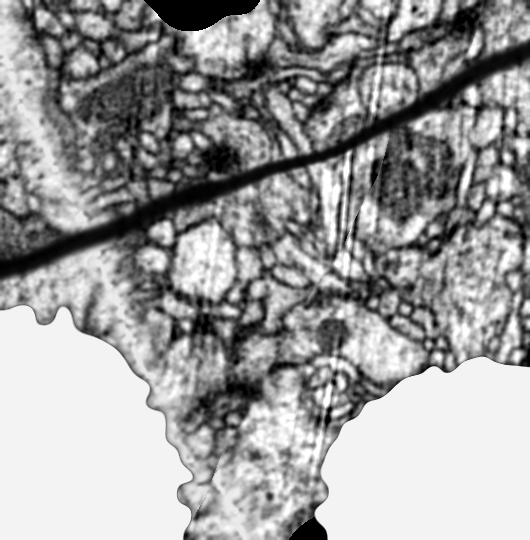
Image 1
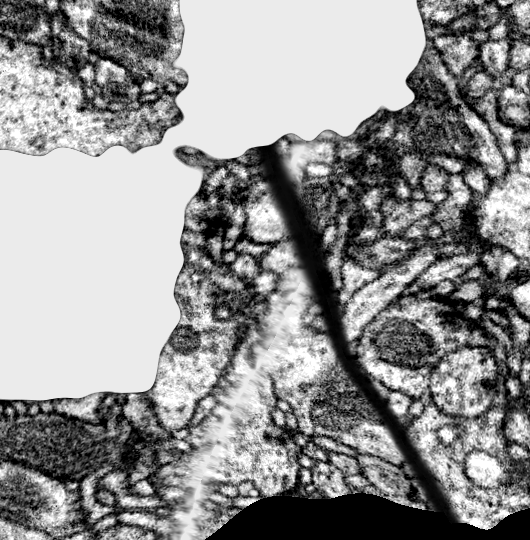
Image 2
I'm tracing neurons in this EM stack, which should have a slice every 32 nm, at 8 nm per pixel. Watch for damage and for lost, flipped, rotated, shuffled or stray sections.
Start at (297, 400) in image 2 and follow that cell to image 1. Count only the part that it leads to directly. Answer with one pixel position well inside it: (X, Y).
(407, 171)

